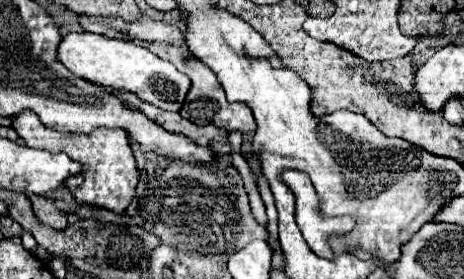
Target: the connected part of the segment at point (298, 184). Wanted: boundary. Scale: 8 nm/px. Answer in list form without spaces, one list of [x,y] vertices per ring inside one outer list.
[[[285,171],[285,173],[281,175],[281,181],[283,181],[283,183],[293,191],[293,195],[295,195],[295,201],[297,201],[297,203],[295,203],[297,225],[299,225],[299,229],[301,229],[307,245],[311,247],[311,251],[313,251],[315,255],[325,257],[325,259],[333,259],[333,249],[331,249],[331,245],[329,245],[329,239],[331,239],[331,237],[345,237],[345,235],[349,235],[349,233],[355,229],[353,217],[349,217],[349,215],[345,215],[345,217],[329,217],[329,219],[323,217],[323,215],[321,215],[319,197],[317,197],[317,193],[315,193],[315,189],[313,189],[313,185],[311,185],[311,179],[309,179],[305,173],[301,173],[301,171]]]

